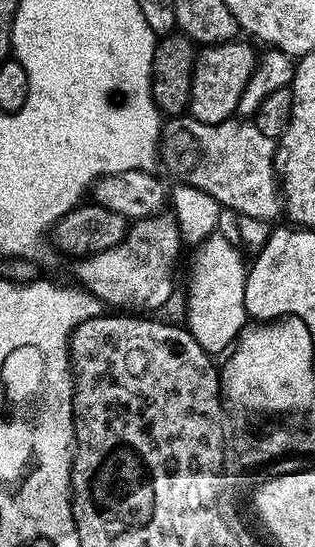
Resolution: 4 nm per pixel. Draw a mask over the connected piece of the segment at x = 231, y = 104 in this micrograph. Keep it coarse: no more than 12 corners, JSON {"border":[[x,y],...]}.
{"border":[[250,40],[198,50],[190,116],[236,116],[257,60]]}

